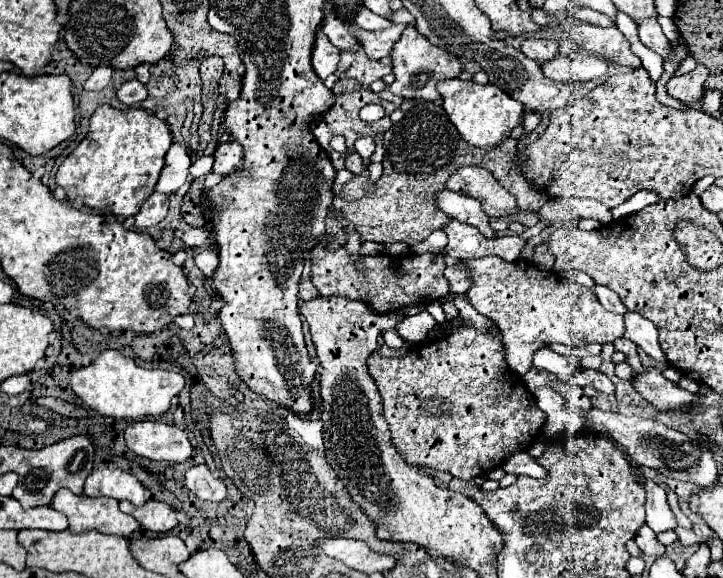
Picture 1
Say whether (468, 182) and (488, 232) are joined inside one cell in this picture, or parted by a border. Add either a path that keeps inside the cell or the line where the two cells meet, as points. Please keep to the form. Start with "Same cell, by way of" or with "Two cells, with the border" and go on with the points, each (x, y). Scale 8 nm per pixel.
Two cells, with the border (446, 189), (479, 199), (484, 211), (491, 217)

